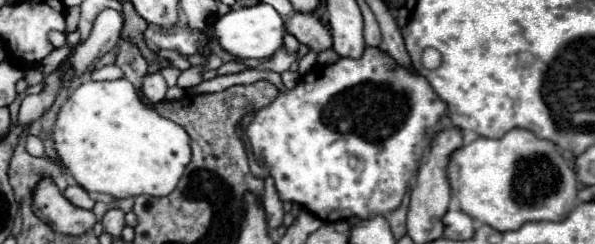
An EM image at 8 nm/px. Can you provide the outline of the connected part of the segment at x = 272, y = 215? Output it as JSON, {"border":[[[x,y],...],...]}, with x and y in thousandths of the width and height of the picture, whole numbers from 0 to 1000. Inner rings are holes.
{"border":[[[445,730],[445,795],[442,795],[442,852],[445,852],[445,885],[449,885],[449,918],[452,934],[466,934],[476,918],[476,828],[466,795],[466,770],[462,770],[462,746],[459,730]]]}

